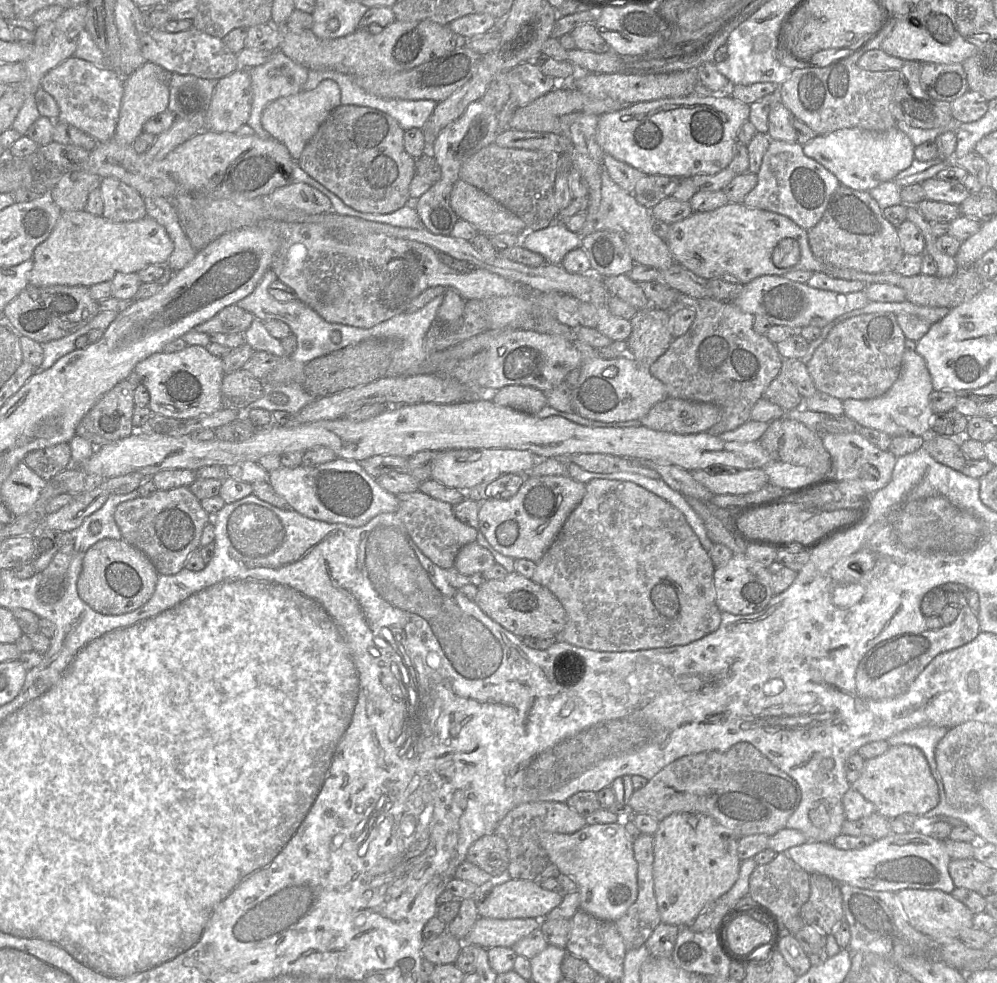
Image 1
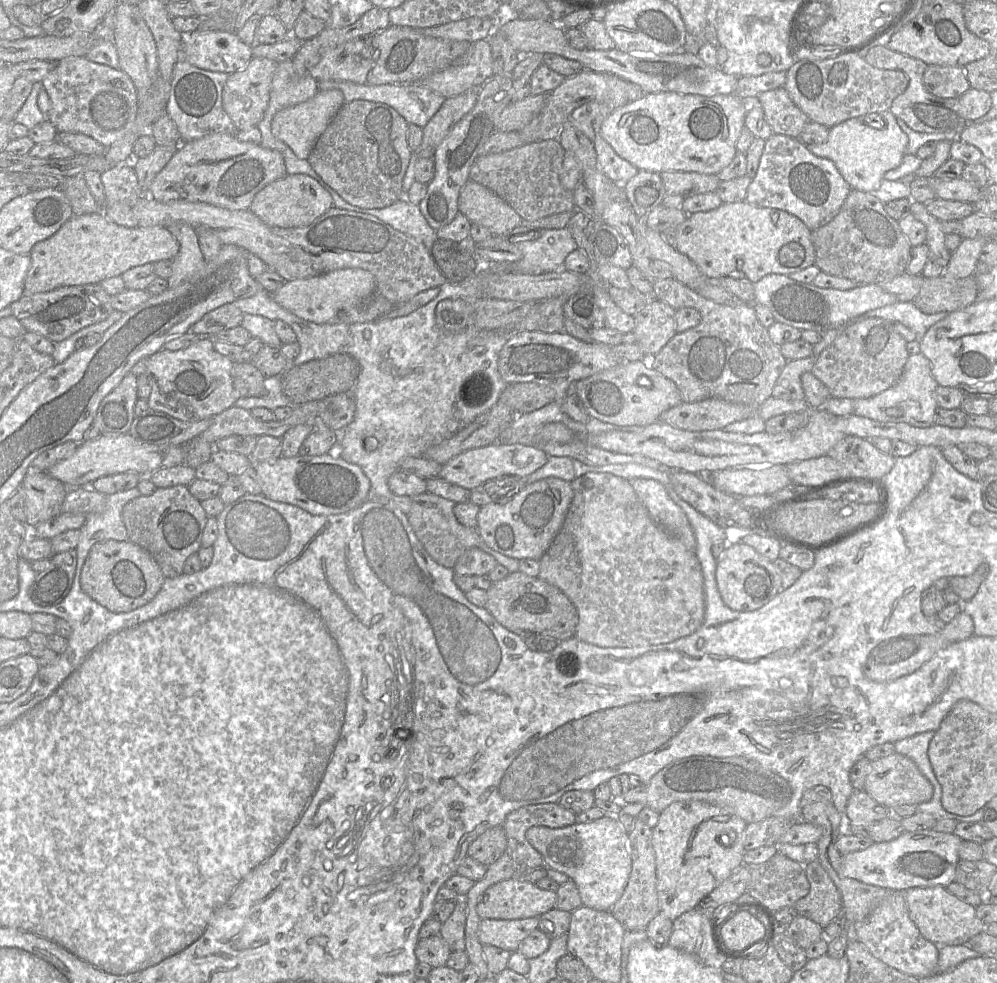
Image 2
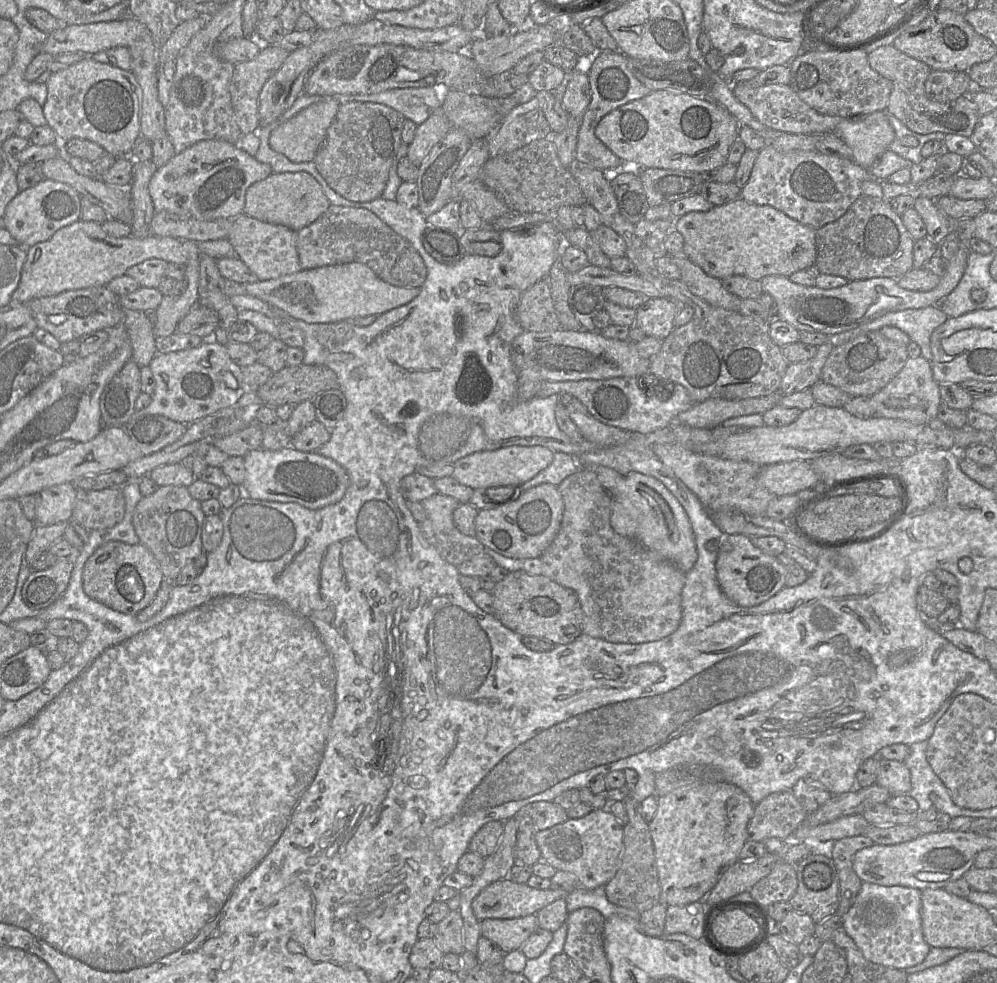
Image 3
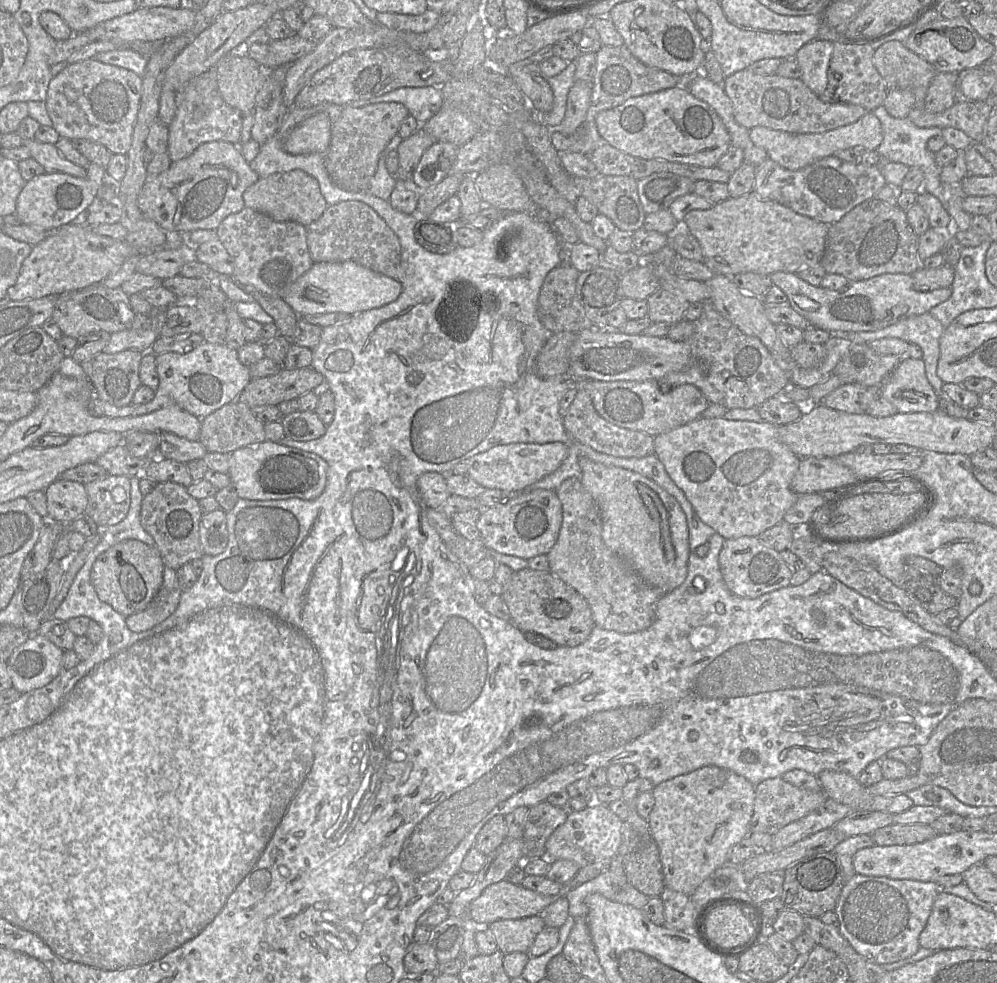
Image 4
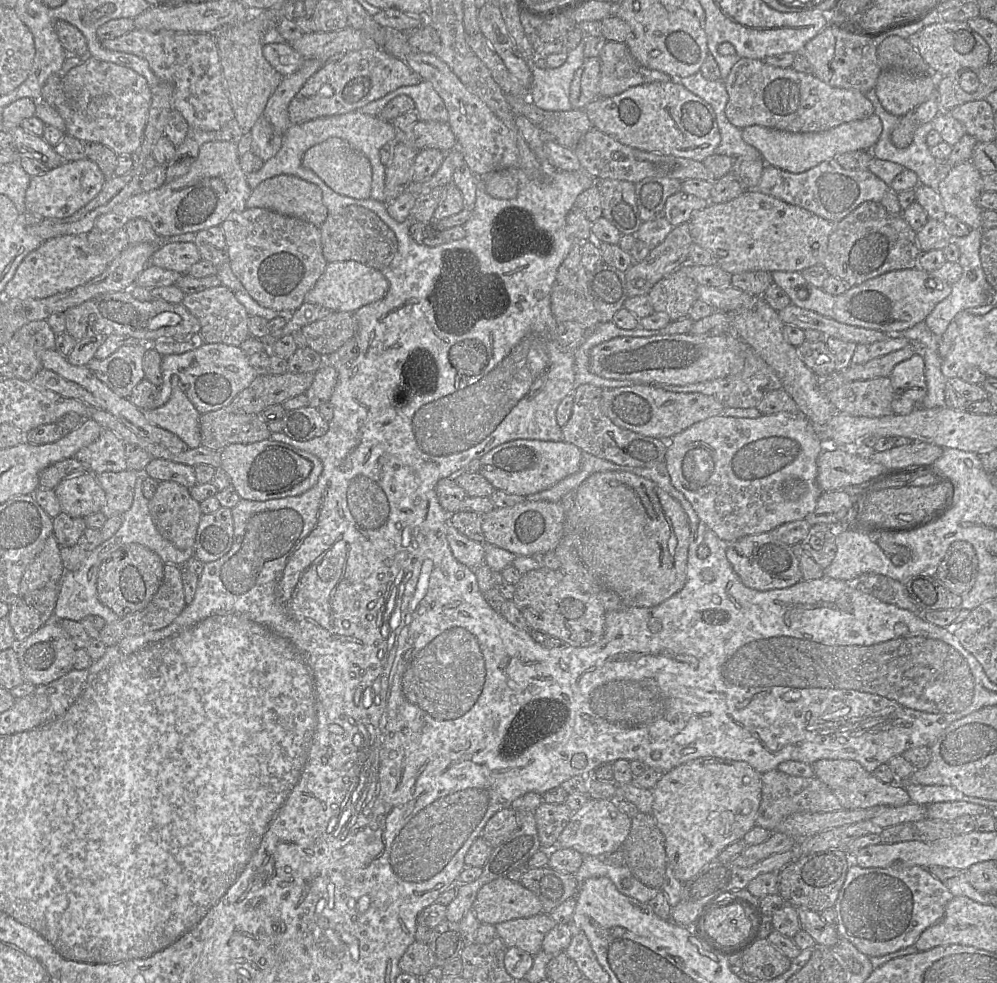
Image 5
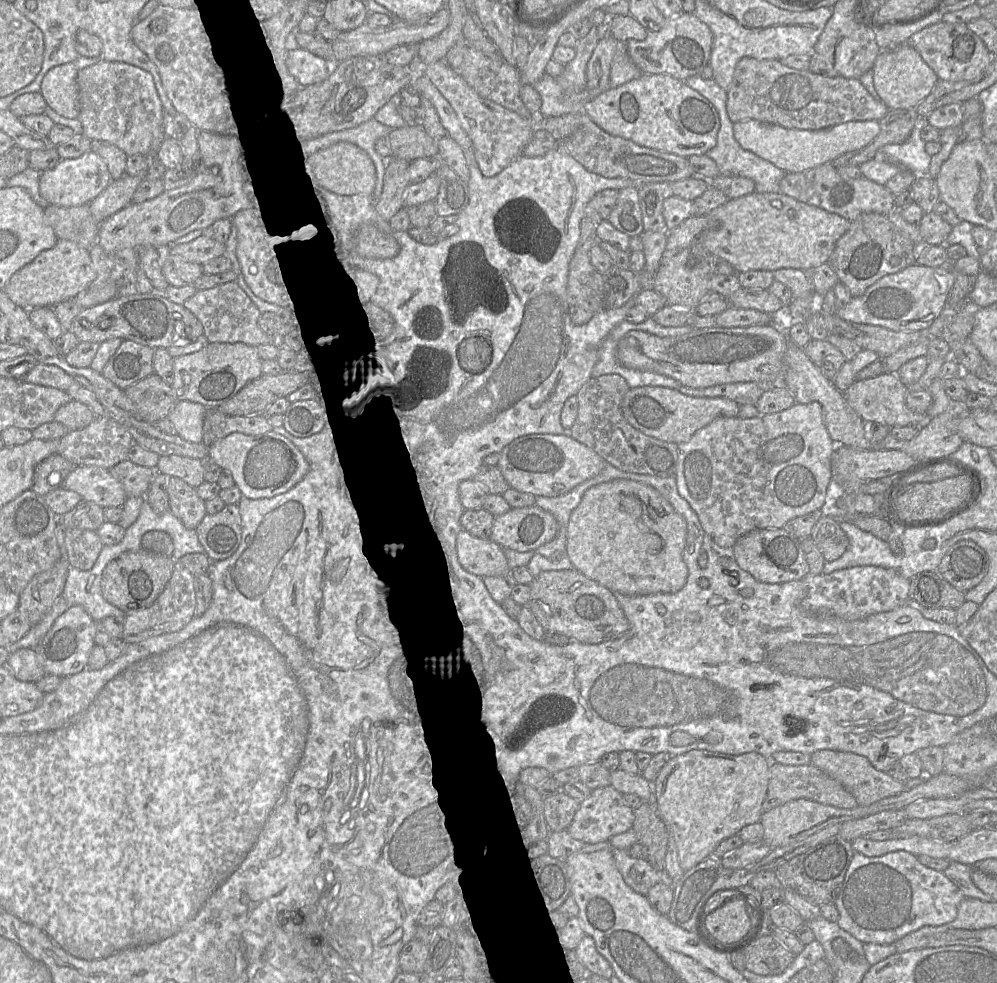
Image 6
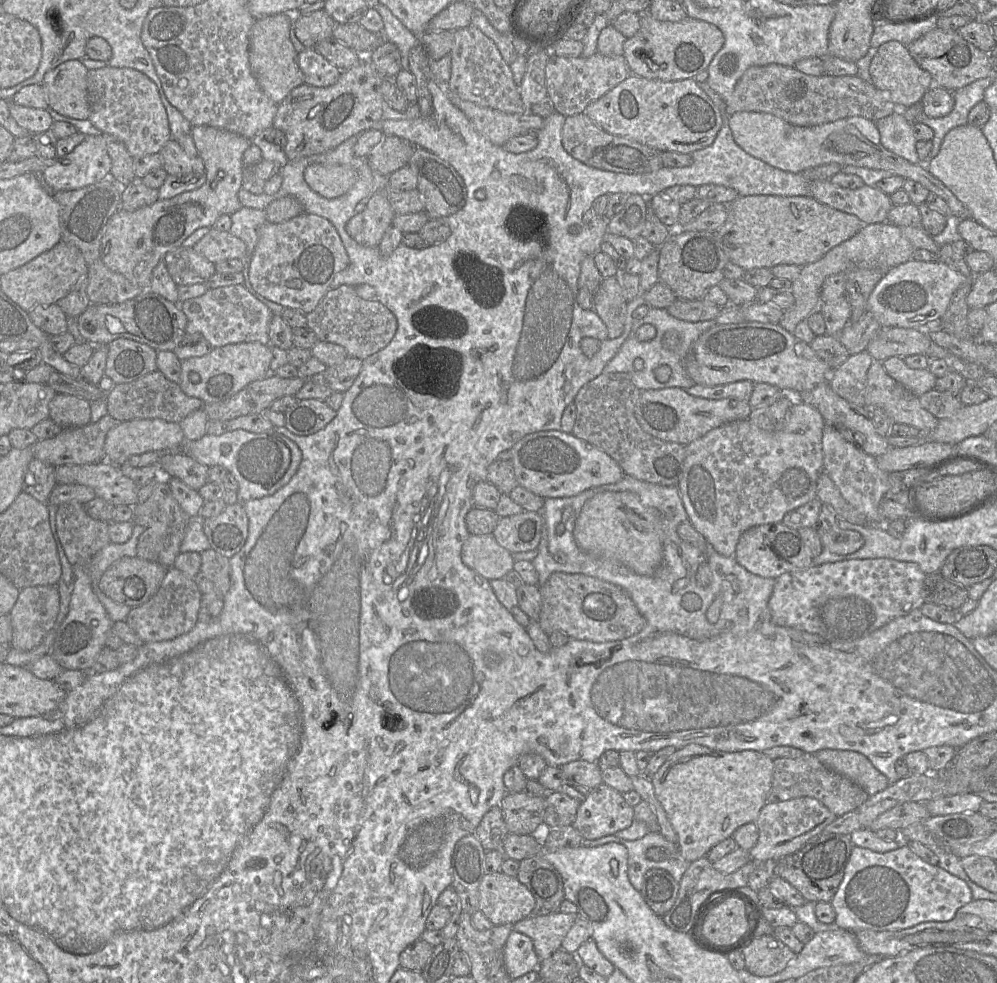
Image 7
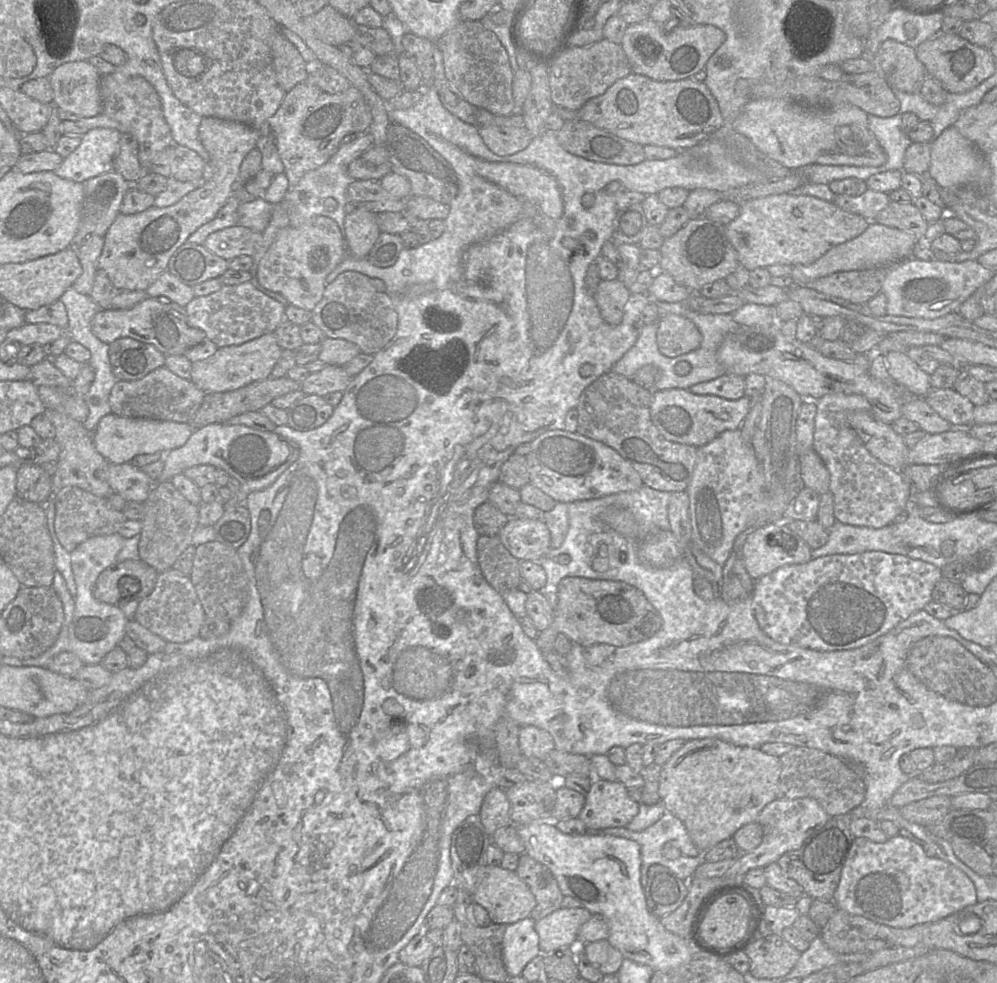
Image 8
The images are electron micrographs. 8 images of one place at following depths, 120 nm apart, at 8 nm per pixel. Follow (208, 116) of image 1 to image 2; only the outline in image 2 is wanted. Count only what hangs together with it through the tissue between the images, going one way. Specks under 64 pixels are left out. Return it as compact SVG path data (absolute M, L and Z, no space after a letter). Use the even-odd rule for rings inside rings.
M253 57L245 68L228 76L222 89L222 106L237 131L246 131L257 127L264 118L277 65L278 63L270 59Z

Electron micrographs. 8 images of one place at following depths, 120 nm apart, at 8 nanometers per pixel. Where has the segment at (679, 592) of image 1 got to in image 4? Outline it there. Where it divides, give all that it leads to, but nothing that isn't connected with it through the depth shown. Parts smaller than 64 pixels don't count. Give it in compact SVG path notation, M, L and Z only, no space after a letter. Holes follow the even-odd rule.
M571 477L564 480L555 492L562 504L562 525L556 543L547 553L549 571L585 598L591 608L596 627L621 634L647 629L653 623L657 603L665 593L648 585L626 560L605 545L599 508L584 489L580 478Z

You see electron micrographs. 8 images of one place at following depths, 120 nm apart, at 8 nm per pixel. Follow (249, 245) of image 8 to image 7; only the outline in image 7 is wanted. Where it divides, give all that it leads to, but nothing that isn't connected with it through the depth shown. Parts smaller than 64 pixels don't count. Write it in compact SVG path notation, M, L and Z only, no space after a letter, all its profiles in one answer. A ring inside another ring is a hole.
M211 228L192 248L214 264L246 256L246 244L241 239L232 235L230 231L219 231L214 228Z

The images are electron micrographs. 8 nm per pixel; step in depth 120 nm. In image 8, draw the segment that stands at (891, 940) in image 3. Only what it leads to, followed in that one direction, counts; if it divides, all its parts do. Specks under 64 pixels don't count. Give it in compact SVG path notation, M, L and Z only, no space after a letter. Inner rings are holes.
M901 836L884 843L854 838L833 902L838 909L895 928L939 921L977 903L970 878L954 865L925 854L921 845Z

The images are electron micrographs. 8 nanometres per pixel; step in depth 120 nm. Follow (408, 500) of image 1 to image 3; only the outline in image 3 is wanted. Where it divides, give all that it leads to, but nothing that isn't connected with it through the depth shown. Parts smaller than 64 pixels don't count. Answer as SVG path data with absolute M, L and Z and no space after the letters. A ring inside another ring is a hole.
M439 492L424 499L426 519L419 526L439 554L448 563L459 566L464 561L484 553L485 546L476 536L461 533L453 521L453 512L460 502Z

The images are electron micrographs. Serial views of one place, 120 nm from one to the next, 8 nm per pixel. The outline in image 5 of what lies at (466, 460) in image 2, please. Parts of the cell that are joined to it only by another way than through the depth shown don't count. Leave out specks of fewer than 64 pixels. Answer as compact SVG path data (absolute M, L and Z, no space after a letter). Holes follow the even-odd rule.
M517 439L499 445L480 458L479 473L495 490L528 496L546 490L562 479L578 472L582 451L576 445L562 441Z

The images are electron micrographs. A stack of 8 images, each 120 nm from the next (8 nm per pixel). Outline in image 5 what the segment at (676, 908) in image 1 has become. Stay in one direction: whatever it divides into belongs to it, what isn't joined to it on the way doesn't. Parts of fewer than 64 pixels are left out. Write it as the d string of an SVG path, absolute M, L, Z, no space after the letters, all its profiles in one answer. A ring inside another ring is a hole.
M700 757L662 774L652 789L652 816L665 838L667 863L674 876L686 882L705 865L717 859L729 844L743 839L756 826L762 797L761 775L748 763L720 757Z

